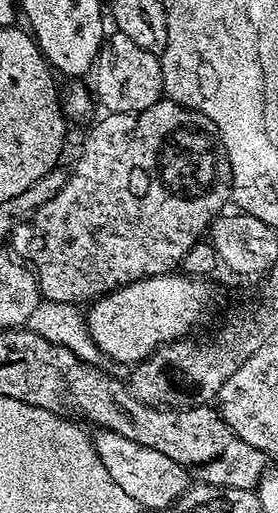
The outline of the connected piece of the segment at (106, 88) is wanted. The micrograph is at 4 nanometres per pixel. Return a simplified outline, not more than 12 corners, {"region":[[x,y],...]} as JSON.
{"region":[[110,32],[91,70],[105,113],[147,111],[160,56]]}

